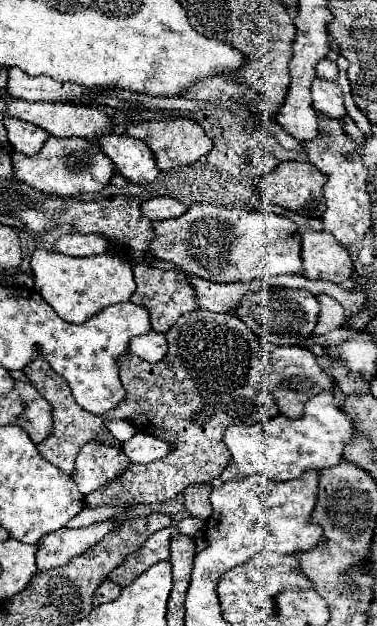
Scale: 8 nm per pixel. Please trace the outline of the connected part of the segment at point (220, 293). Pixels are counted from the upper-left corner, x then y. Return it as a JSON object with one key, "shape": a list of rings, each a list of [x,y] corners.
{"shape":[[[189,275],[189,281],[197,289],[197,303],[201,305],[201,309],[209,309],[217,313],[233,311],[239,299],[253,289],[253,281],[251,283],[211,283],[193,275]]]}

